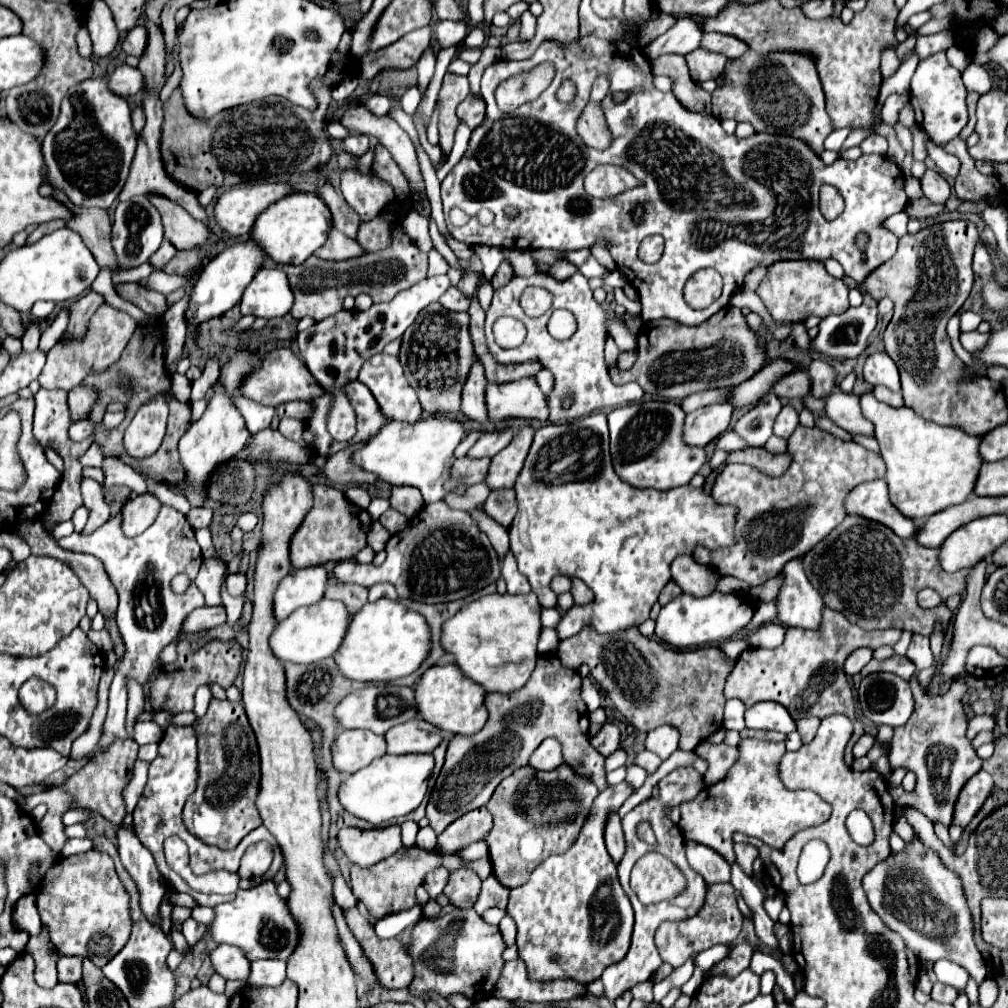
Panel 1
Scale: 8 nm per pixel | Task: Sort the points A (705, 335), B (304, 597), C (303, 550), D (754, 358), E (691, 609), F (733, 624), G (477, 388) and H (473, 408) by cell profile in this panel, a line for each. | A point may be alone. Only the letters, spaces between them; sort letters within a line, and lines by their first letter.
A D
B
C
E F
G H

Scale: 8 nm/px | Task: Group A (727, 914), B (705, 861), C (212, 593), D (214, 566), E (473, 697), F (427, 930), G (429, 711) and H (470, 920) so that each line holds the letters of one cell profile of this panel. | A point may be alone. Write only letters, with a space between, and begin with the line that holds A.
A
B
C D
E G
F H

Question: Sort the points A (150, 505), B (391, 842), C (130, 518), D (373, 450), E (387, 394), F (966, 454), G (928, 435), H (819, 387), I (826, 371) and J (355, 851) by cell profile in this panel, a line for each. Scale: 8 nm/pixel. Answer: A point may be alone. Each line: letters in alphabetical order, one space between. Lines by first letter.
A C
B J
D
E
F G
H I

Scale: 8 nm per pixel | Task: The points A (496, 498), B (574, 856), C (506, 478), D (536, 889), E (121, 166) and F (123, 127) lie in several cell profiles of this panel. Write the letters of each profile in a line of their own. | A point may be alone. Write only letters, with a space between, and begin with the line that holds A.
A
B D
C
E F

